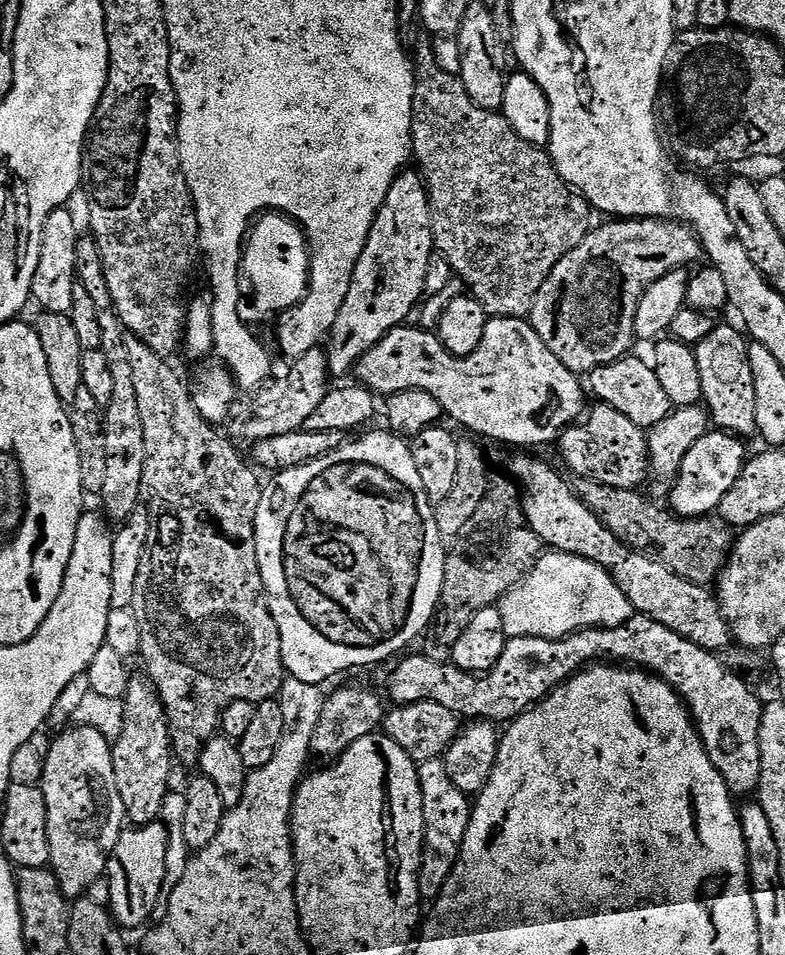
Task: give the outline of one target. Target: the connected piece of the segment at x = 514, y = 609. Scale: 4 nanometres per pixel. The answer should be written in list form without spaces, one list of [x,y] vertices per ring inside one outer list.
[[[554,552],[548,555],[536,563],[532,574],[518,588],[509,591],[498,606],[503,618],[503,629],[506,630],[509,638],[536,637],[559,640],[583,629],[625,626],[635,616],[636,611],[633,604],[604,568],[600,568],[580,556],[572,556],[568,553]]]

